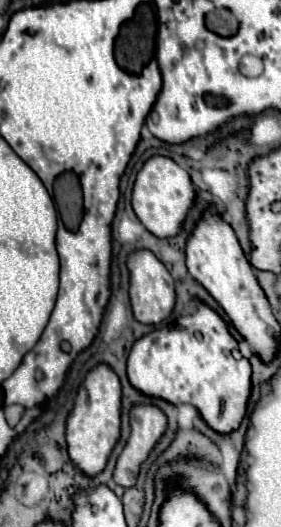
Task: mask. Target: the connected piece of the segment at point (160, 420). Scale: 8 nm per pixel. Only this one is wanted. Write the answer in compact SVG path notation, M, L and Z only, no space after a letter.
M135 405L131 409L131 437L117 459L113 479L117 485L135 487L143 461L167 431L167 417L155 405Z

